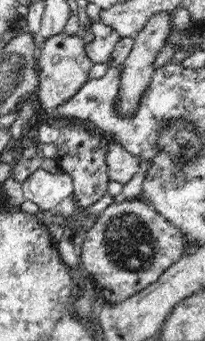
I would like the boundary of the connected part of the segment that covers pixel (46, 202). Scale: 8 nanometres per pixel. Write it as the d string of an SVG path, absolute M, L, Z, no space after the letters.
M39 168L22 182L23 196L38 205L40 211L55 209L66 196L73 194L73 180L65 173L52 174Z

